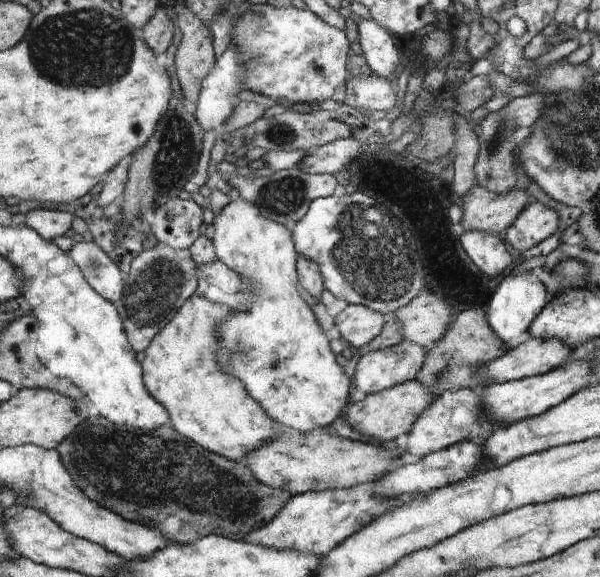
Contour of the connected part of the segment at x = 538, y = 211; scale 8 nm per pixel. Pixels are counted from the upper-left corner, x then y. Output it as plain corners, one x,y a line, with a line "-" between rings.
534,201
525,206
515,223
501,237
522,253
552,236
558,230
559,219
557,210

